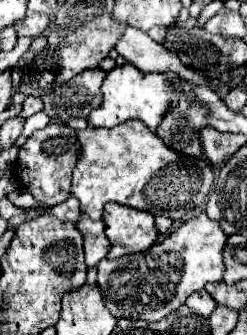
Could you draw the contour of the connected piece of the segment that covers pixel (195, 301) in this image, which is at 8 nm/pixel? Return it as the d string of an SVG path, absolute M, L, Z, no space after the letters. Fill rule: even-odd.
M201 289L201 291L191 293L191 297L187 297L187 307L189 307L193 313L197 313L197 315L209 317L217 305L215 305L213 297L211 297L205 289Z

